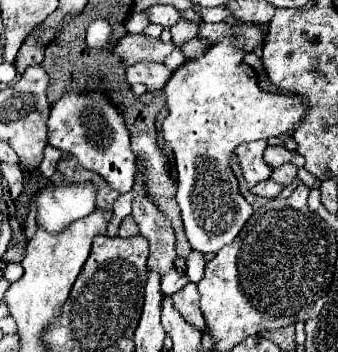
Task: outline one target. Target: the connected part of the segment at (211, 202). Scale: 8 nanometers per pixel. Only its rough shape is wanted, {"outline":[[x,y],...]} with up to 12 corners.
{"outline":[[230,39],[160,89],[192,249],[252,215],[230,157],[294,131],[304,103],[264,93]]}

